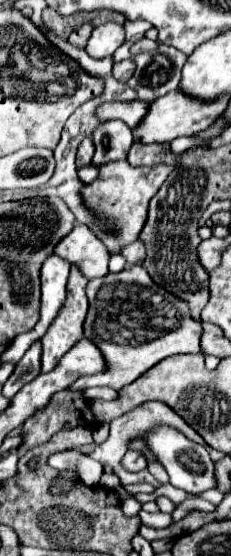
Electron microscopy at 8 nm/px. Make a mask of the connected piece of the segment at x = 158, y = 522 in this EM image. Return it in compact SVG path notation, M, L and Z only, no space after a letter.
M140 511L138 513L138 517L142 519L142 523L144 525L148 525L148 527L154 527L154 529L158 529L158 527L162 527L162 521L172 521L172 515L168 515L168 513L154 513L154 515L150 515L150 513L146 513L146 511Z

